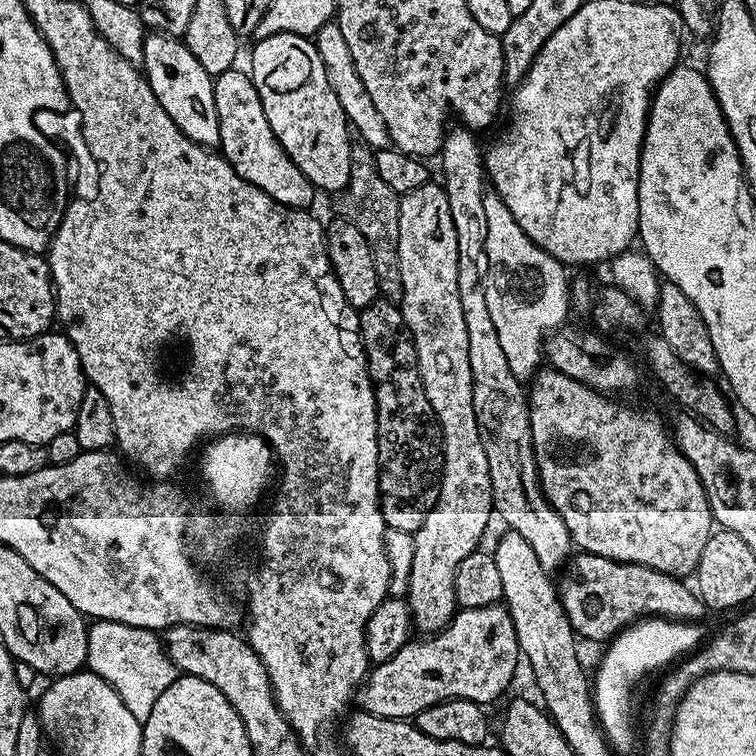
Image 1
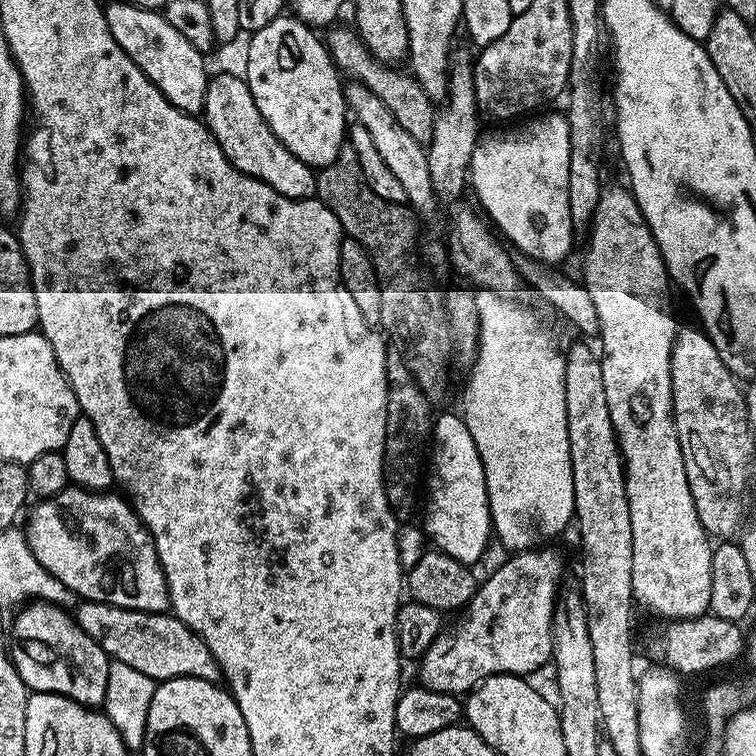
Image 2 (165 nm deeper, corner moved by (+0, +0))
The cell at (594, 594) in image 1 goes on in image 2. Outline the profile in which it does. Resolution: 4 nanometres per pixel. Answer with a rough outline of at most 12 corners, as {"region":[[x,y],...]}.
{"region":[[670,620],[648,652],[680,674],[712,672],[744,652],[734,620]]}

